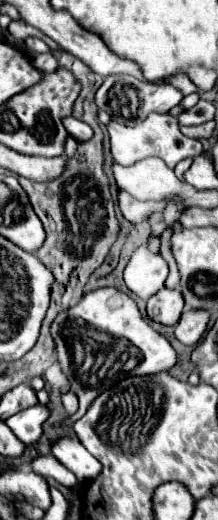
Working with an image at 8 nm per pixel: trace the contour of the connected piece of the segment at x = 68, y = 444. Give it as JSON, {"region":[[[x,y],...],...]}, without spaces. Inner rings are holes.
{"region":[[[62,437],[58,441],[52,443],[52,455],[66,467],[70,469],[80,483],[92,481],[92,477],[96,477],[96,473],[102,469],[100,461],[90,455],[90,451],[78,441],[78,439],[70,439],[70,437]]]}

